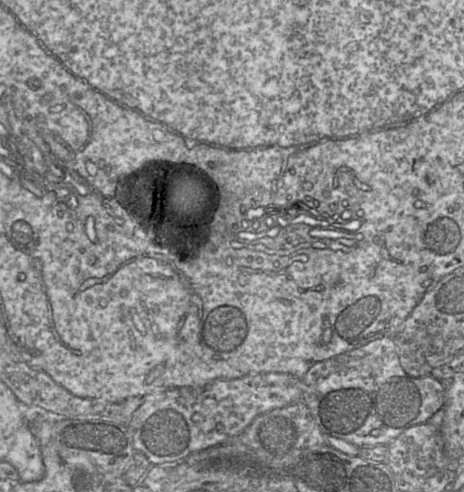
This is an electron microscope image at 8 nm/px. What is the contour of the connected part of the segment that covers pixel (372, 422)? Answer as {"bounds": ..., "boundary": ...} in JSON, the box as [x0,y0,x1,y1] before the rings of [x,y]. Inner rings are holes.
{"bounds":[302,337,446,446],"boundary":[[[382,337],[330,359],[313,364],[302,381],[302,401],[320,430],[355,446],[388,445],[406,429],[426,423],[443,408],[446,390],[431,376],[410,377],[401,367],[393,338]]]}

